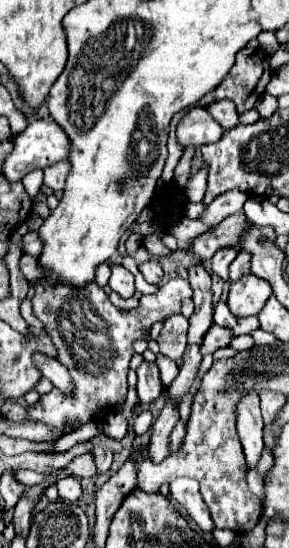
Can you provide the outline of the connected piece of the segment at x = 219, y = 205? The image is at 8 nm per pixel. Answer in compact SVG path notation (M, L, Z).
M242 191L222 193L220 197L216 197L216 199L206 207L206 211L204 211L198 219L200 219L202 223L206 223L206 225L216 225L216 223L222 221L224 217L242 211L242 205L244 205L246 199L248 199L248 193L242 193Z

